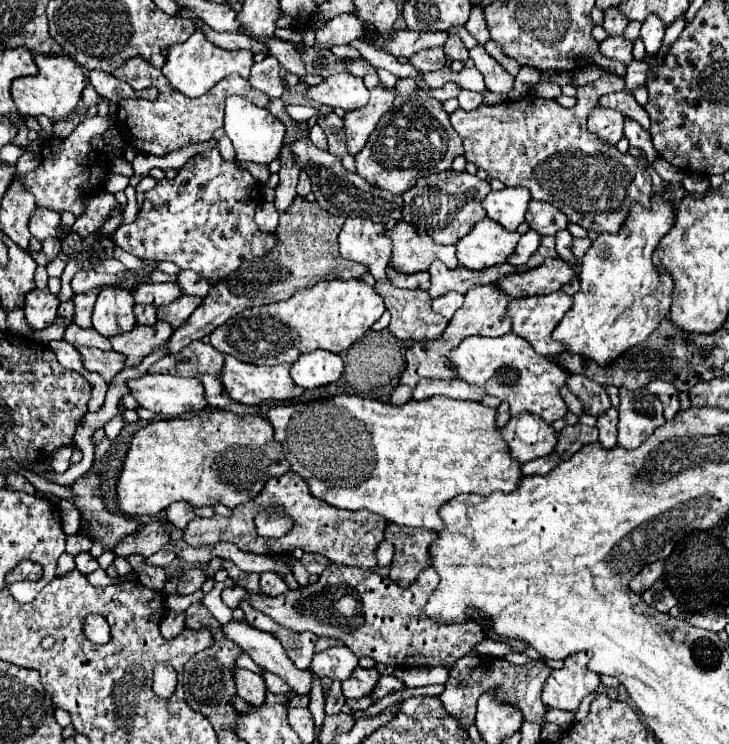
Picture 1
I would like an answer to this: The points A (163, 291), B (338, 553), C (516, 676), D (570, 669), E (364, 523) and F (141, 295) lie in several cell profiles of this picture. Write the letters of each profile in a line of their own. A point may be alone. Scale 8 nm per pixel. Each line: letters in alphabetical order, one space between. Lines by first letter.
A F
B E
C
D

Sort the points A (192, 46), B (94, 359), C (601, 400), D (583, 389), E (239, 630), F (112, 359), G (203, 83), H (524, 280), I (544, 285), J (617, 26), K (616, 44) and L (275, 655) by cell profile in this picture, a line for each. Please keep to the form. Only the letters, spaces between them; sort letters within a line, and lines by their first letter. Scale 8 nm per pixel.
A G
B F
C D
E L
H I
J
K

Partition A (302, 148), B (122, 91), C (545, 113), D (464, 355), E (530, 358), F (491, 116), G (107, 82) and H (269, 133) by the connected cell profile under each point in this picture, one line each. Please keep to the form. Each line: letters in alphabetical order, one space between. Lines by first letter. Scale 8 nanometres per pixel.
A
B G
C F
D E
H

